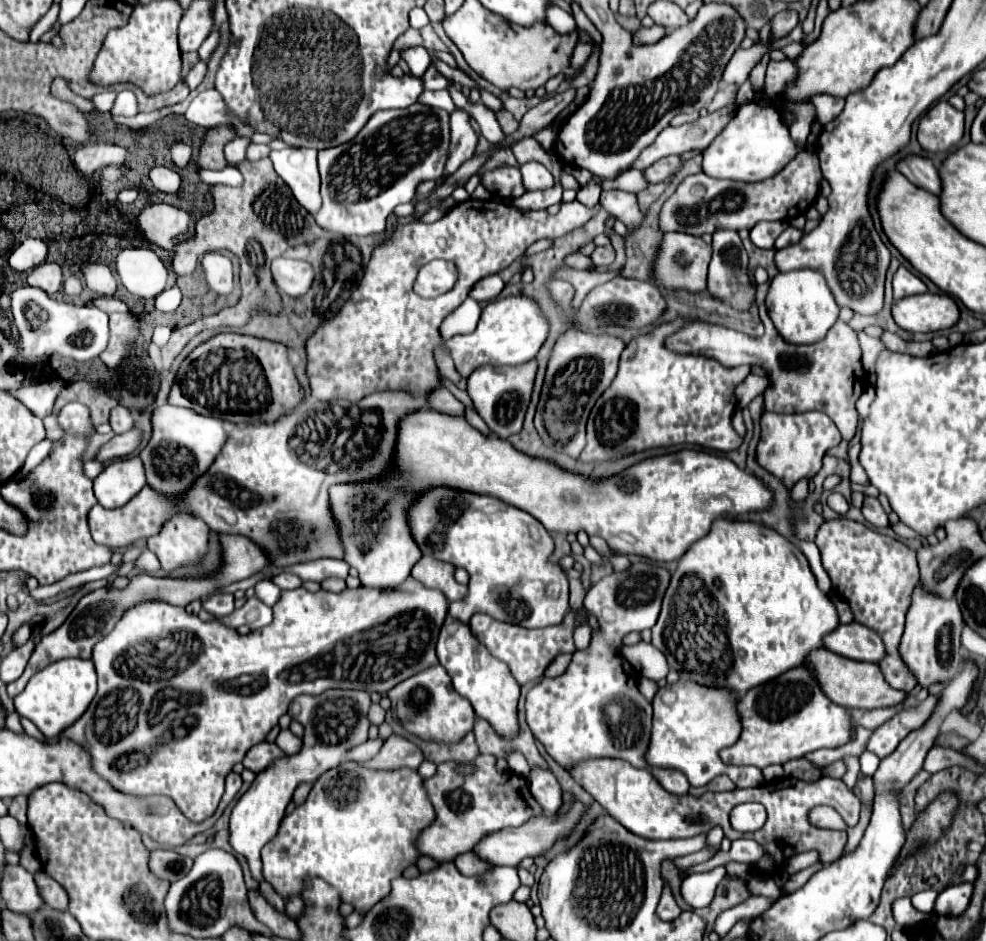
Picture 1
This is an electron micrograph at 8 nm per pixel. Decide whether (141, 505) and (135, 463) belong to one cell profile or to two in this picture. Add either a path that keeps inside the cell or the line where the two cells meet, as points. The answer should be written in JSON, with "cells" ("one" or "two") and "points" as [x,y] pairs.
{"cells":"two","points":[[98,504],[101,504],[105,509],[124,507],[131,499],[135,498],[135,495],[138,495],[143,490],[143,487],[148,486]]}

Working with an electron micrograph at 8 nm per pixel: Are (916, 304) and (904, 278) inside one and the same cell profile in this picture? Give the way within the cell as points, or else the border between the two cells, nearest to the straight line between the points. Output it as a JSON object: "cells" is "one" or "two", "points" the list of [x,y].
{"cells":"two","points":[[895,300],[899,300],[903,297],[908,297],[911,295],[918,295],[928,292]]}

